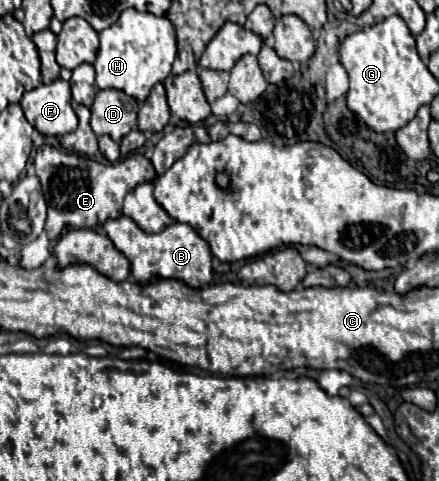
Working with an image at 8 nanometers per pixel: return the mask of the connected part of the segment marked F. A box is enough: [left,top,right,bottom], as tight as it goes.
[21,79,79,137]

